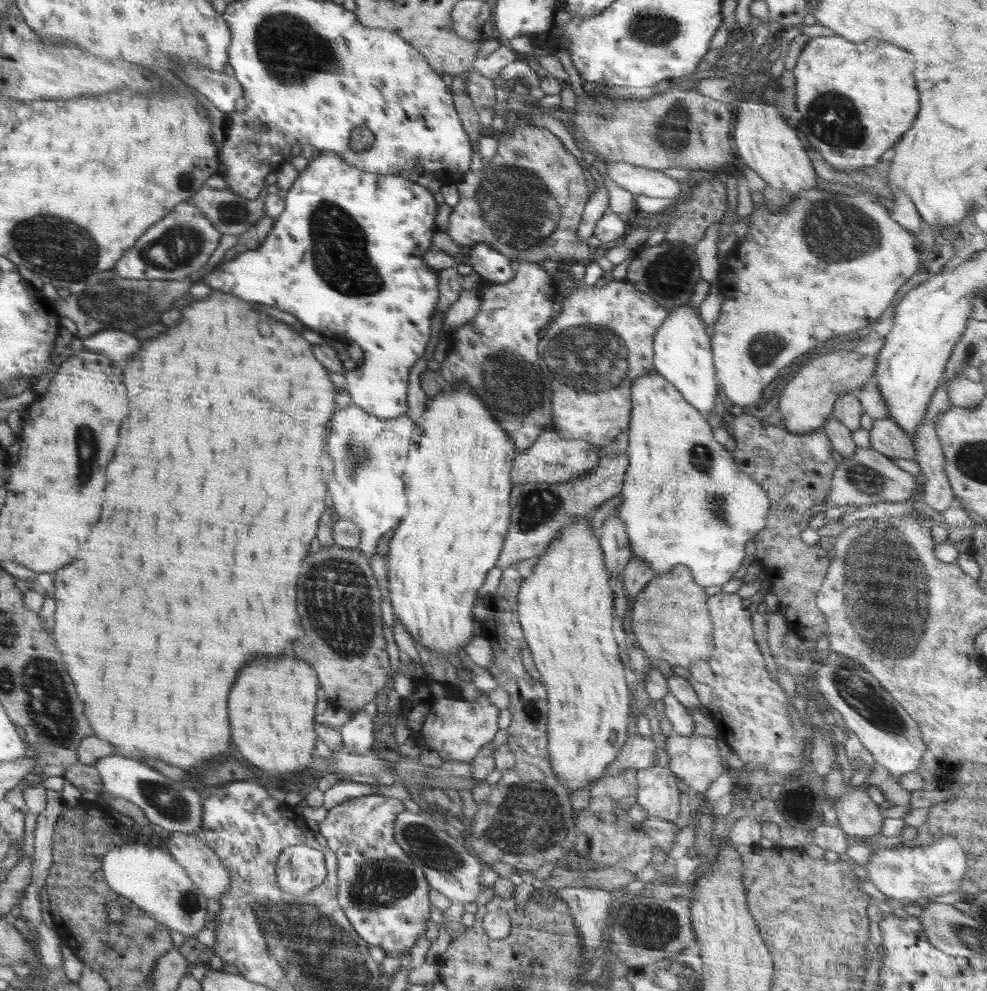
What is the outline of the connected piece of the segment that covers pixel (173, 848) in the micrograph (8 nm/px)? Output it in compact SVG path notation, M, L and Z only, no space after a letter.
M171 832L167 850L179 862L206 898L219 900L231 888L231 873L210 847L194 833Z

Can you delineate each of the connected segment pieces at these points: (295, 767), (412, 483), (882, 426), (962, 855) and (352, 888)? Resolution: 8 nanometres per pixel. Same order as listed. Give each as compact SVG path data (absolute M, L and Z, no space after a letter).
M286 656L284 658L256 658L252 666L246 666L240 670L240 676L236 678L230 698L228 698L228 714L230 714L230 726L232 726L232 740L240 754L256 764L258 768L266 770L272 776L280 776L280 780L290 780L301 772L306 772L313 764L316 754L315 746L318 740L314 726L316 726L314 712L316 708L316 692L318 692L318 678L312 666L308 662Z
M458 384L450 392L440 392L438 396L427 401L424 412L412 415L412 419L415 422L415 430L412 434L412 446L409 448L402 475L405 482L405 495L408 498L408 512L400 519L398 526L394 528L393 537L389 542L389 551L387 552L389 566L388 598L390 598L390 604L392 604L398 622L404 626L404 630L410 634L410 638L414 642L422 644L428 652L447 660L450 656L458 656L458 652L462 650L463 646L472 642L472 638L481 632L478 622L473 618L472 608L480 601L478 590L485 583L488 572L497 565L498 558L500 558L499 554L511 517L511 508L508 502L512 487L511 470L518 452L515 450L515 442L504 430L504 427L499 425L484 402L480 402L480 398L476 398L476 394L470 390L468 384Z
M889 418L874 419L870 433L870 446L889 459L914 459L917 455L911 437Z
M952 835L948 838L944 836L939 842L928 846L912 846L910 843L905 843L898 846L898 848L890 848L890 850L878 849L870 858L870 862L865 865L865 868L868 872L868 878L882 894L896 898L901 902L916 904L918 898L936 898L936 895L960 890L962 878L969 873L969 868L966 865L967 854L962 850L963 848L960 846L957 837Z
M375 792L327 809L327 815L314 826L326 841L324 849L330 849L337 857L337 899L353 929L370 946L380 946L385 956L394 958L412 948L431 922L428 881L394 839L394 821L404 809L402 800Z

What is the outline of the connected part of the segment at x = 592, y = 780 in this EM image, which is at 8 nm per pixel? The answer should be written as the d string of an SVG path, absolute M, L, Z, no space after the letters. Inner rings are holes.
M589 517L563 526L518 592L518 621L547 689L552 770L571 791L596 785L626 742L631 699L612 634L613 592Z

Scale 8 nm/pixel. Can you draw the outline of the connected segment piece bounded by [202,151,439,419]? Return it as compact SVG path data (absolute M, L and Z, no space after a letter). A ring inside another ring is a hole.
M320 151L319 155L307 164L307 167L299 173L293 185L287 190L284 200L285 207L280 217L273 224L270 234L262 241L259 247L247 250L228 262L206 274L202 282L208 286L236 294L238 298L244 298L248 302L262 302L268 306L278 306L284 312L292 312L296 318L299 318L308 329L319 331L324 338L329 337L334 340L349 340L355 342L362 348L364 358L360 367L356 370L348 371L345 374L347 382L347 391L354 405L370 413L372 416L389 419L396 418L402 414L409 413L408 403L406 401L406 392L408 392L408 373L413 364L421 357L424 358L426 344L430 338L430 328L432 328L431 317L434 315L434 308L438 300L438 270L428 266L423 261L424 253L432 246L432 236L436 232L435 218L439 205L434 196L428 189L416 182L407 179L406 175L385 175L370 173L366 170L360 170L359 167L350 166L343 161L340 155L332 151Z

